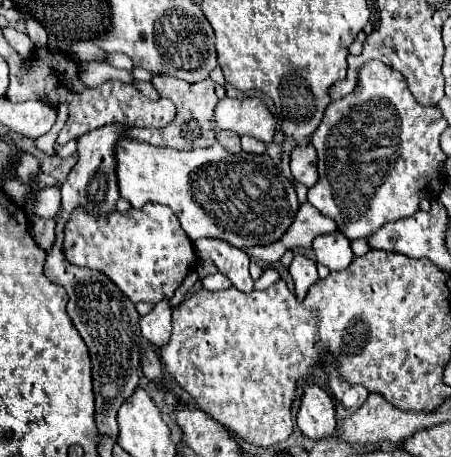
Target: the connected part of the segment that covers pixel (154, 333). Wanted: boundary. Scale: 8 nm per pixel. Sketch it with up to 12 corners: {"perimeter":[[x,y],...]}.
{"perimeter":[[170,299],[140,319],[142,335],[156,347],[170,337]]}

